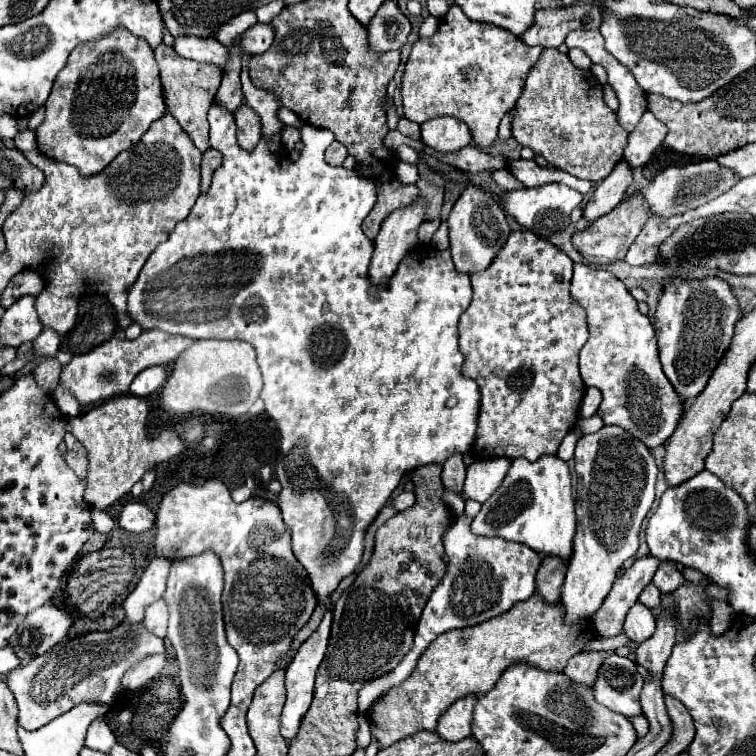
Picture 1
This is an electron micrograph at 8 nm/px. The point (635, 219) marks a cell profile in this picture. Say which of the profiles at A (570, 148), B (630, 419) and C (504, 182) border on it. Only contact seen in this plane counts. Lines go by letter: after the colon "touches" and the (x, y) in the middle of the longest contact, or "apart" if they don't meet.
A: apart
B: touches (592, 265)
C: apart

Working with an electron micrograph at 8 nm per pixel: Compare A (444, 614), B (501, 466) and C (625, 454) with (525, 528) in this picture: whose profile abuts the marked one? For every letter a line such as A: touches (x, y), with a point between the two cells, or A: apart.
A: touches (503, 539)
B: touches (500, 485)
C: touches (574, 531)

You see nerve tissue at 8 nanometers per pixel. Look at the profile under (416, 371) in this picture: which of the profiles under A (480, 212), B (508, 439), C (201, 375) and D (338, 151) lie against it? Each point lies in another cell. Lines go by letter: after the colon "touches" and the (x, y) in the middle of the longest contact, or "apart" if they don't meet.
A: touches (454, 264)
B: touches (463, 362)
C: touches (243, 341)
D: touches (324, 156)

